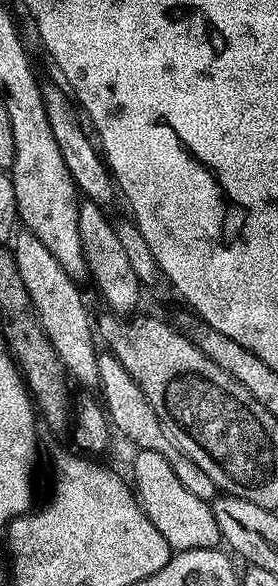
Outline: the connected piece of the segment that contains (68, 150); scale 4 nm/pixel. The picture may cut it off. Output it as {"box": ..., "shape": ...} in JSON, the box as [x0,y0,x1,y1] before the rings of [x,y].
{"box":[40,81,115,207],"shape":[[[53,81],[40,82],[43,95],[43,111],[47,111],[47,123],[51,123],[51,132],[55,135],[55,144],[59,147],[59,155],[63,155],[63,163],[67,163],[67,171],[76,183],[80,196],[86,202],[102,207],[115,197],[115,182],[109,172],[108,166],[103,162],[102,156],[97,154],[87,138],[83,135],[80,121],[83,118],[75,104],[74,98],[60,84]]]}

